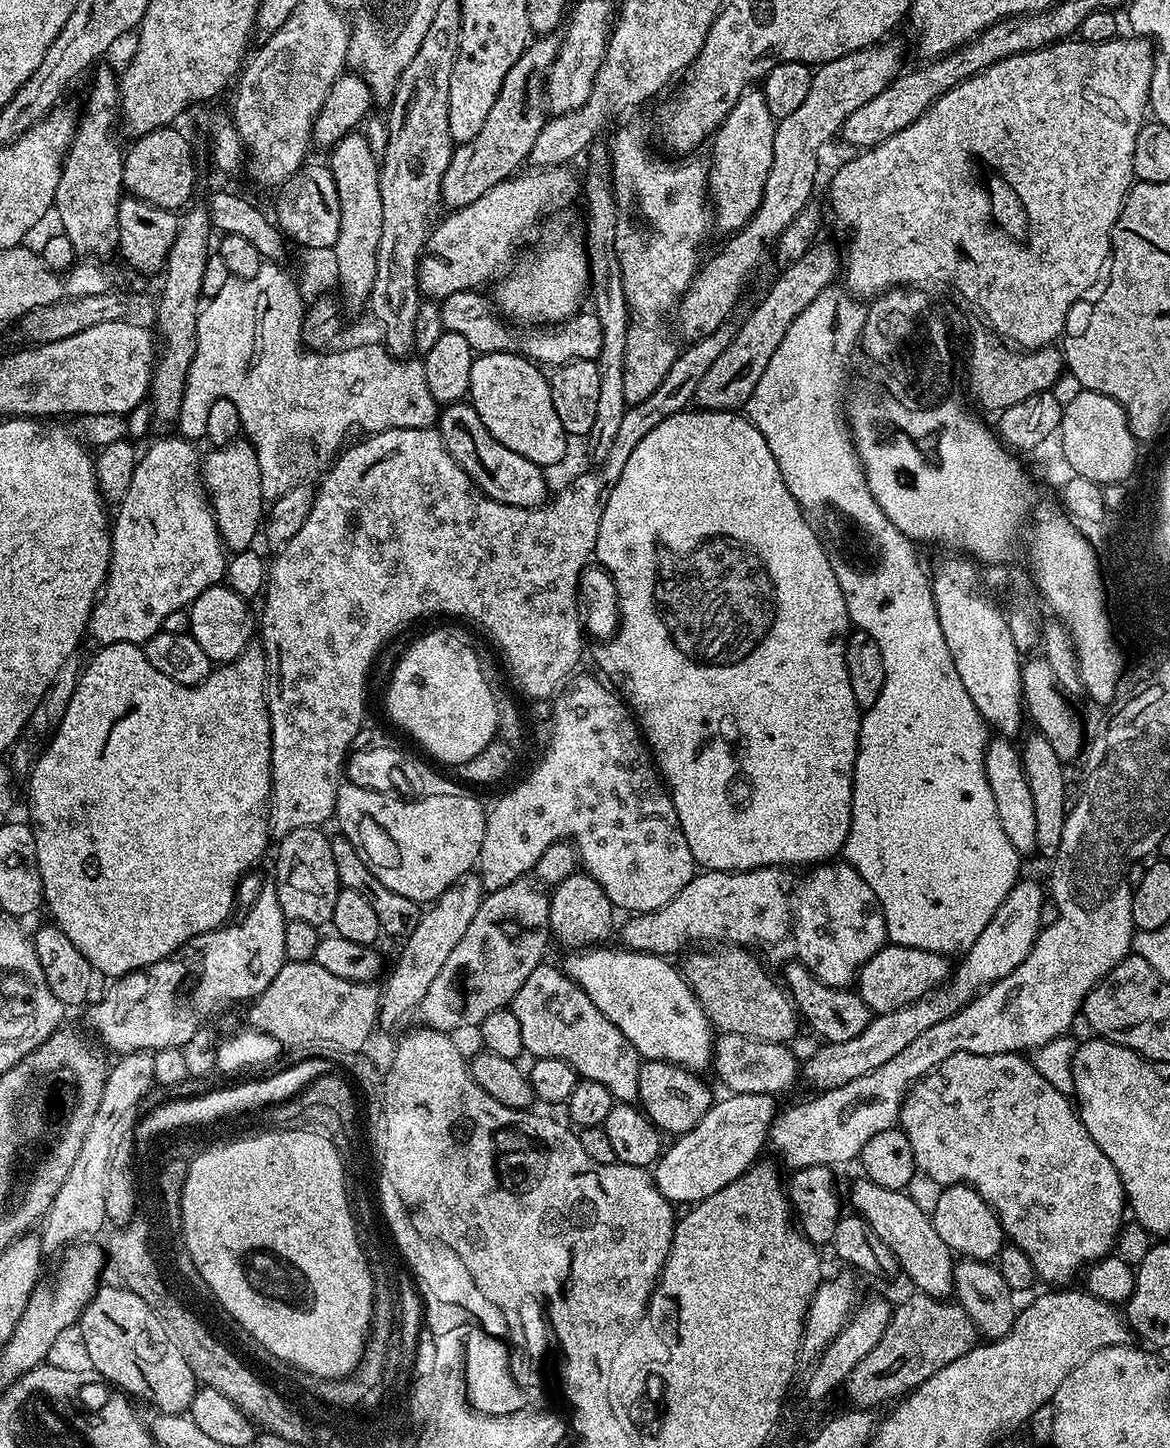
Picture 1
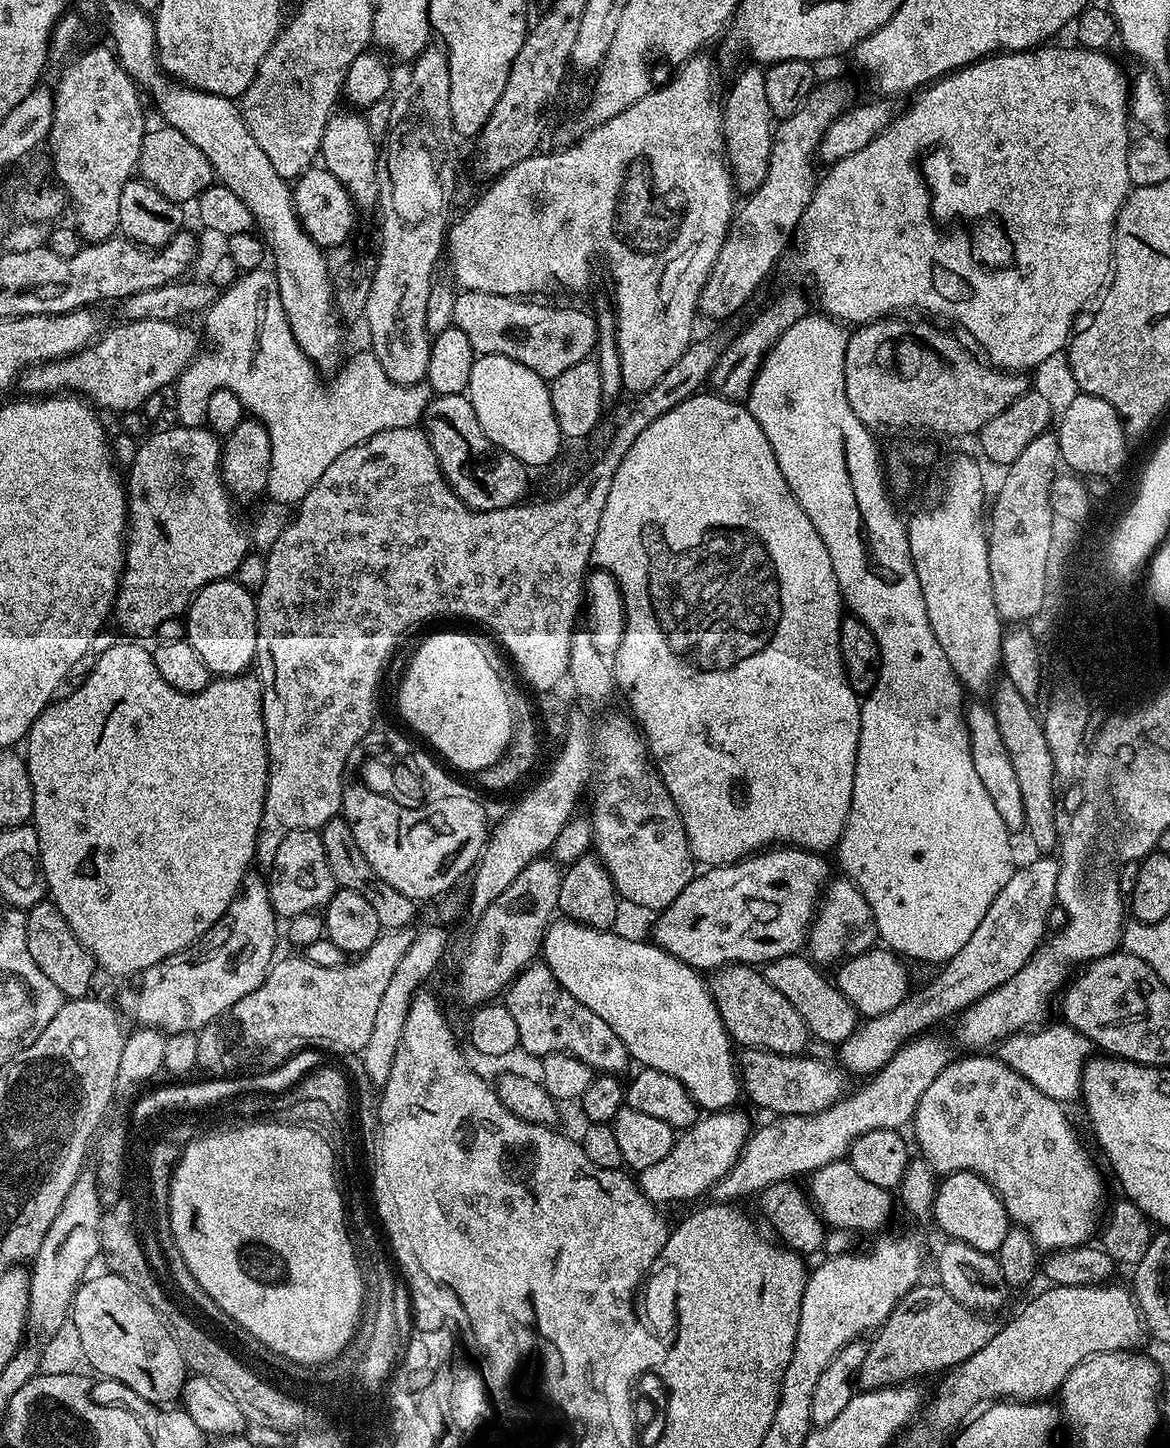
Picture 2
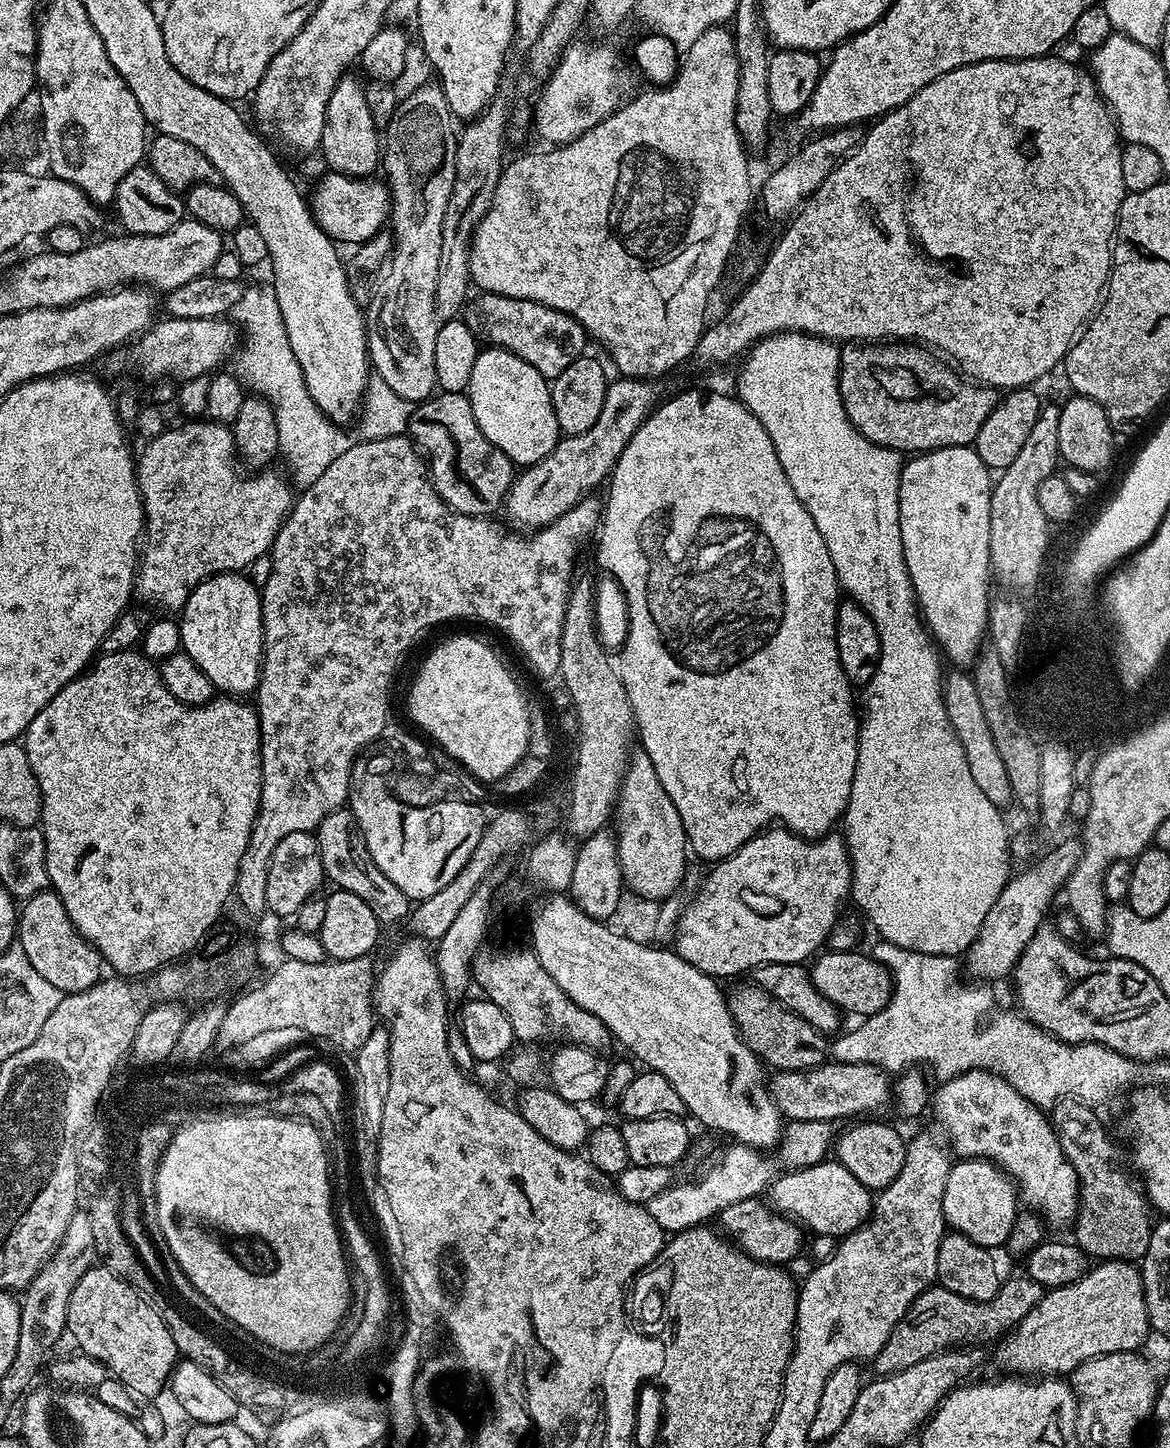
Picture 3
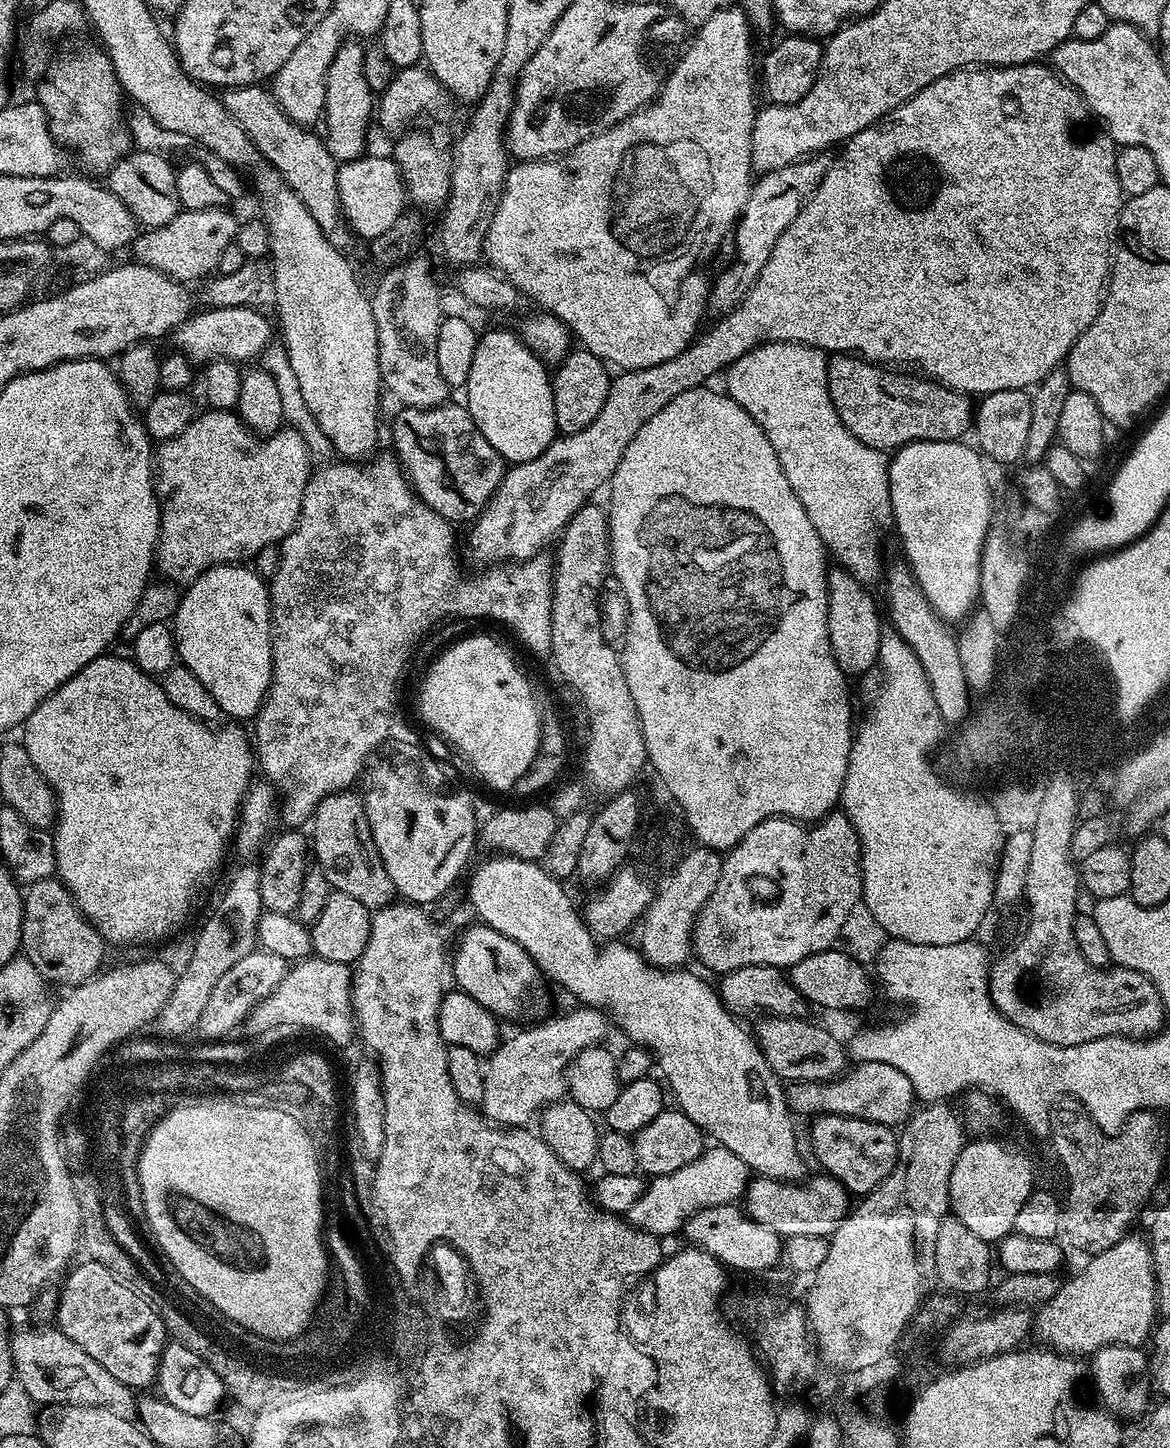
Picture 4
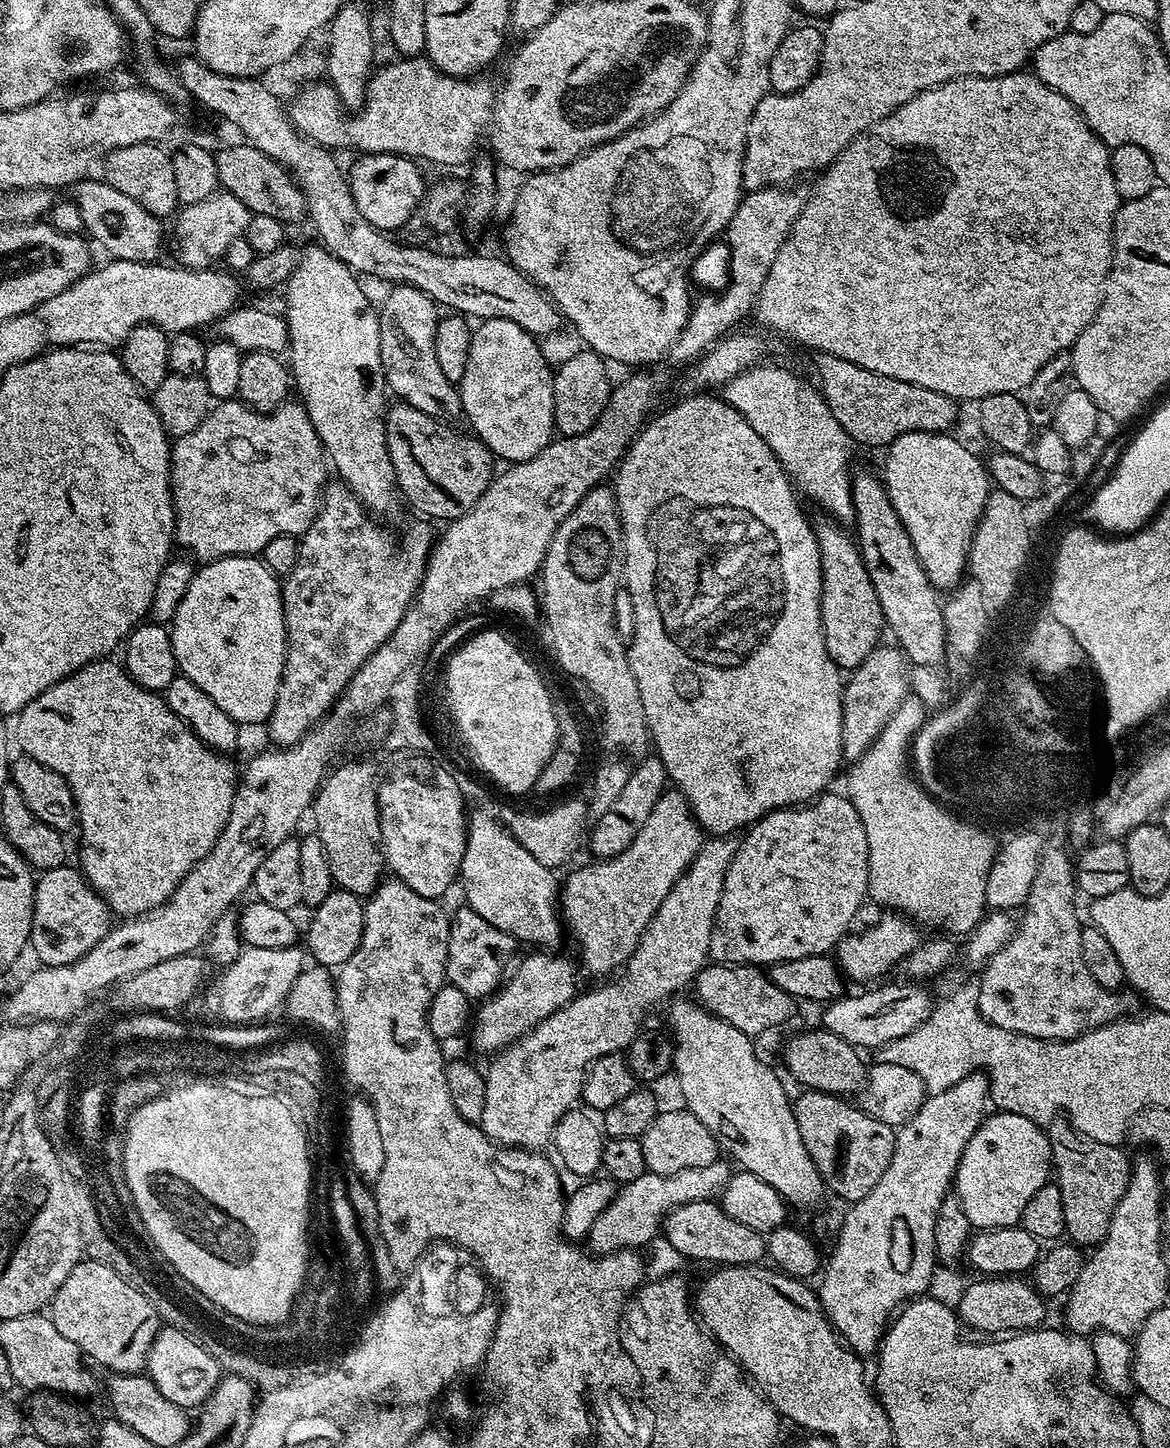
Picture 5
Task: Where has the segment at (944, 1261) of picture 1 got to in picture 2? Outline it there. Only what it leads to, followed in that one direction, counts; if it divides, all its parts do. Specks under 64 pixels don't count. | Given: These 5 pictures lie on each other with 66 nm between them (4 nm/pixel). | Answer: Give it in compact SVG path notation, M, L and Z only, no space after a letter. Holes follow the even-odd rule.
M847 1159L836 1160L809 1175L808 1193L816 1211L825 1225L832 1228L842 1228L851 1232L883 1231L890 1220L892 1206L896 1204L893 1193L884 1187L875 1186L855 1170Z

